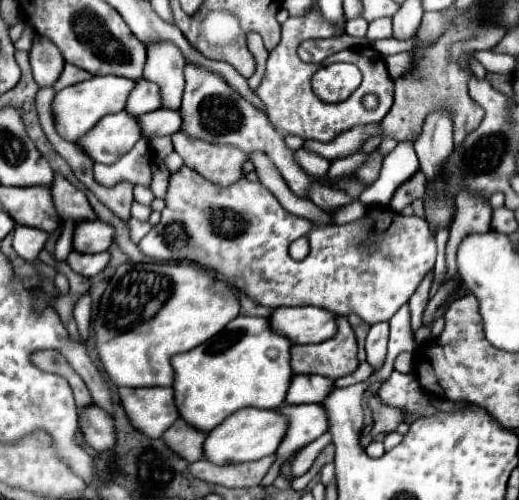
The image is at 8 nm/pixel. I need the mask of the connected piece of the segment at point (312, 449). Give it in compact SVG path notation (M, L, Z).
M326 432L326 434L322 434L318 440L310 442L308 446L304 446L304 448L294 456L294 460L292 460L292 470L290 470L292 478L302 476L302 474L312 466L312 462L314 462L316 456L320 454L320 450L322 450L326 444L330 444L330 442L332 442L332 438L330 438L330 434Z

